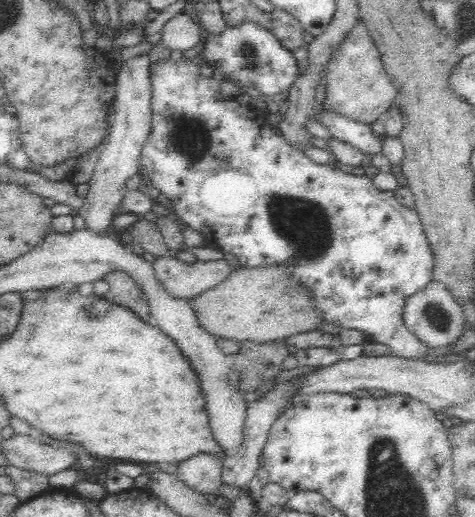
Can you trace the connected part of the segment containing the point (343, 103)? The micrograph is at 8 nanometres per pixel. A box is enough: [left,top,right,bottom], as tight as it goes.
[322,19,398,125]

